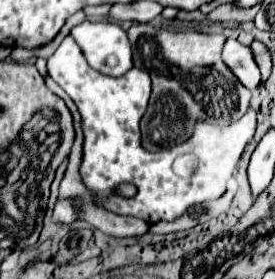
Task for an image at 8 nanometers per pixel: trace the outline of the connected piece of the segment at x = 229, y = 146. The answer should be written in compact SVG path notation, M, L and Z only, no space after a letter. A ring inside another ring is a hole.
M66 37L60 43L60 49L48 59L48 73L72 97L82 115L84 155L80 177L92 193L92 201L106 211L140 217L146 223L174 221L188 207L224 195L226 183L256 131L256 111L250 107L244 117L224 127L200 119L186 143L176 145L170 151L150 153L140 145L138 129L150 99L150 77L142 69L134 67L118 79L102 75L86 63L78 43L72 37ZM182 155L190 157L190 171L186 169L186 175L174 171L174 163ZM122 183L132 183L138 193L134 197L116 195L116 189Z

